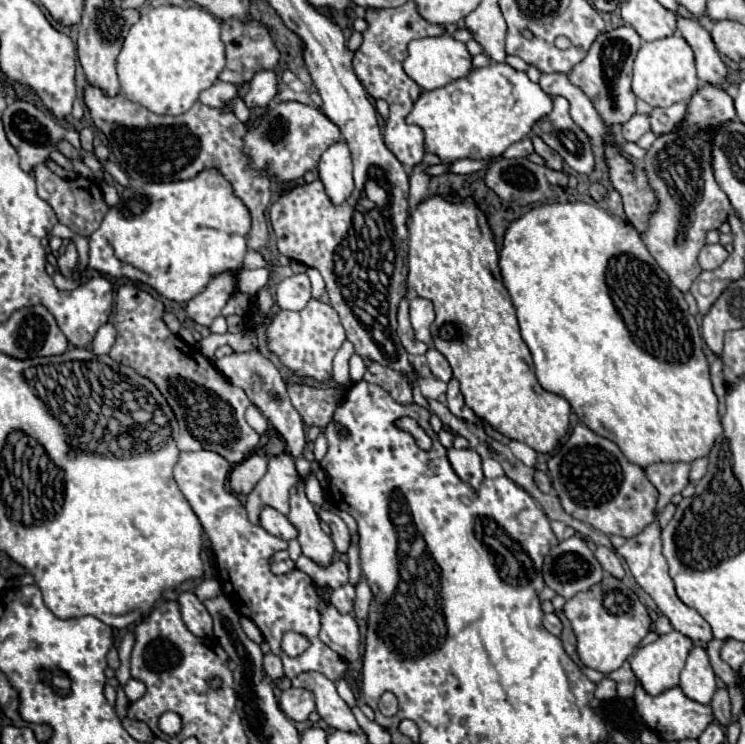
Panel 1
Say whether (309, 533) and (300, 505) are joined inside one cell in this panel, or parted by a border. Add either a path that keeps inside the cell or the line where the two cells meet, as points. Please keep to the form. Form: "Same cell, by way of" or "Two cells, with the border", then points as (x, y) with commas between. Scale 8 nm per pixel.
Same cell, by way of (307, 518)

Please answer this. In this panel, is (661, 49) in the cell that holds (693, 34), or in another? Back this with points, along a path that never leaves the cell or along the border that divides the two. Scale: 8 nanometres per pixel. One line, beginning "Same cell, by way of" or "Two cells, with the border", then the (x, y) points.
Two cells, with the border (675, 33), (682, 36), (688, 43), (688, 46), (692, 48), (700, 82)

